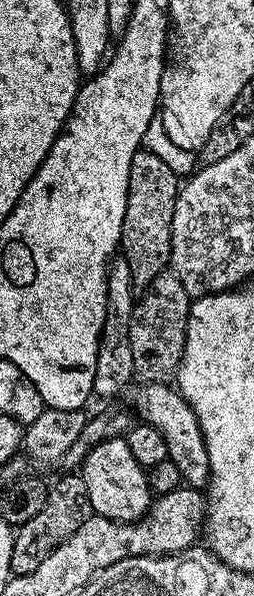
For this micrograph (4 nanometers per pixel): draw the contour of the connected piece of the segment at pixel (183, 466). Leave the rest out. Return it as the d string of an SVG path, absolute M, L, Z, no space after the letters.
M140 383L131 391L129 406L141 422L155 427L165 438L168 459L180 471L183 482L193 489L203 490L209 479L209 454L205 439L201 437L201 426L189 403L168 383Z

